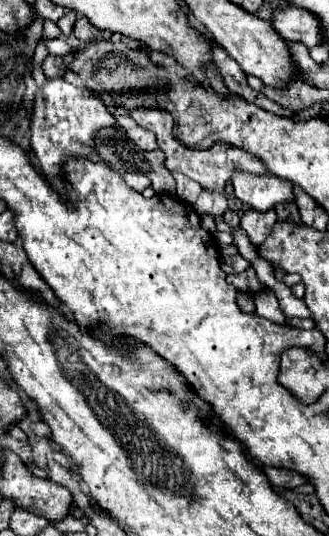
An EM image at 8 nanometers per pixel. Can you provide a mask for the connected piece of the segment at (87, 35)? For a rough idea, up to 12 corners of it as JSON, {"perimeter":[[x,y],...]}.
{"perimeter":[[84,17],[74,25],[74,35],[84,41],[110,39],[110,31],[92,27]]}

